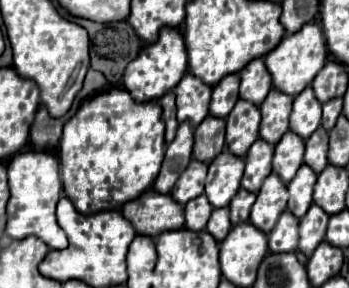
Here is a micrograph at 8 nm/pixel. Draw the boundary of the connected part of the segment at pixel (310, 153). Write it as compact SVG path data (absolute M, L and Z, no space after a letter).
M319 126L307 140L305 140L305 164L311 166L317 174L323 172L323 168L329 164L327 162L327 144L329 144L329 134Z

